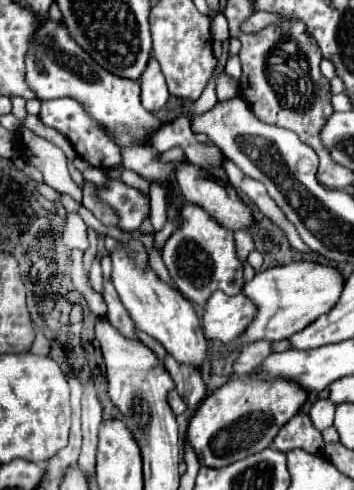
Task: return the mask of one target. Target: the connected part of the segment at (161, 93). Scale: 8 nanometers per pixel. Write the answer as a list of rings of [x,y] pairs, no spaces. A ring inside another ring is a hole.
[[[154,58],[150,60],[148,68],[144,70],[140,86],[142,86],[142,106],[148,112],[158,112],[160,108],[166,106],[170,94],[168,94],[168,88],[166,88],[164,76],[160,72],[160,66]]]

